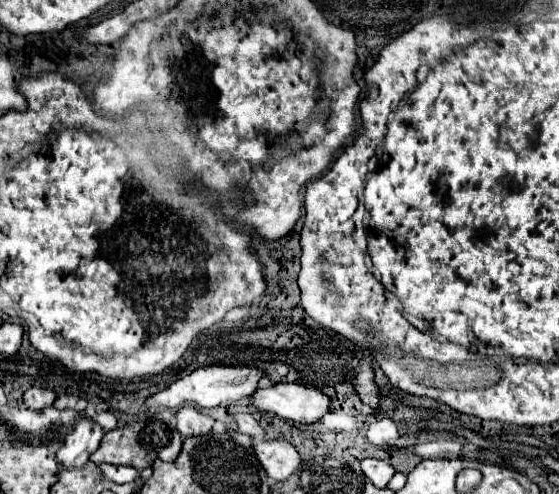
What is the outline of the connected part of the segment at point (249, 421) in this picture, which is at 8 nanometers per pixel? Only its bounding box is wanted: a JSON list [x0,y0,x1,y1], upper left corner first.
[235,412,265,438]

